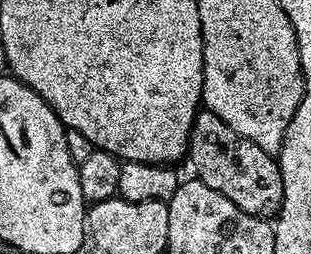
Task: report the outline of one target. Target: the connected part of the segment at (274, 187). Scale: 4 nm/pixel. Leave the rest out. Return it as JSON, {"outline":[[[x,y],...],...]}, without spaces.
{"outline":[[[206,110],[195,113],[187,143],[187,156],[195,167],[194,175],[205,186],[225,194],[233,206],[241,206],[245,214],[264,218],[278,217],[283,205],[283,179],[278,159],[272,153],[261,150],[249,138],[241,138],[233,126],[225,126],[217,114]]]}

